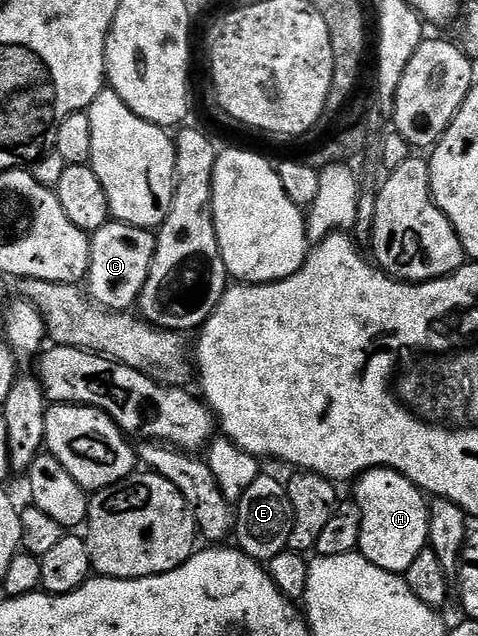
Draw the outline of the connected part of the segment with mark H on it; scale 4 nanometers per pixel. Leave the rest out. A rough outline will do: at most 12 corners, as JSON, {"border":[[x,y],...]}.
{"border":[[369,468],[352,500],[357,551],[406,573],[428,547],[430,505],[404,474]]}

